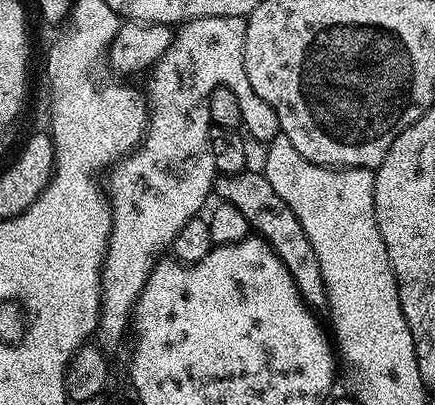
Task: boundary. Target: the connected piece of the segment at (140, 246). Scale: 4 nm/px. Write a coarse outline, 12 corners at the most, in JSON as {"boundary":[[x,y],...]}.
{"boundary":[[190,18],[109,174],[96,345],[126,341],[157,250],[215,186],[209,94],[278,133],[243,64],[246,19]]}

